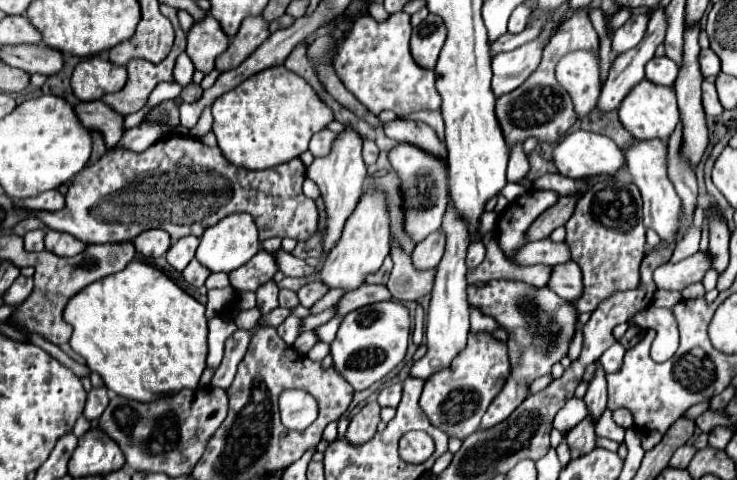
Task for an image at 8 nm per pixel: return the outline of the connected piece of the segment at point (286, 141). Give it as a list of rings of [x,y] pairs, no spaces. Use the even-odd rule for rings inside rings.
[[[284,66],[252,74],[212,104],[212,132],[228,162],[246,170],[266,170],[284,164],[308,150],[314,132],[326,128],[332,110],[316,96],[312,86]]]

